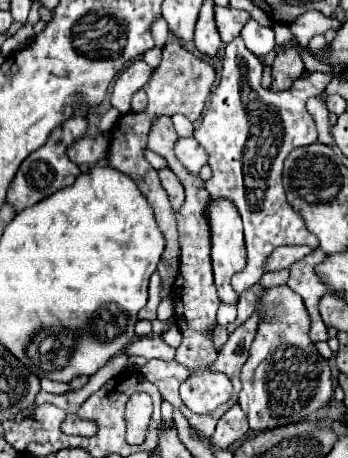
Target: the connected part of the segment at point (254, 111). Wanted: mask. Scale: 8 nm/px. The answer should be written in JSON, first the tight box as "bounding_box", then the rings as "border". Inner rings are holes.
{"bounding_box":[193,35,331,295],"border":[[[237,35],[225,47],[221,81],[211,93],[211,101],[199,129],[193,137],[209,155],[209,167],[213,177],[205,181],[205,189],[211,197],[225,197],[235,203],[243,217],[247,267],[233,275],[231,285],[241,295],[253,287],[263,275],[263,259],[281,245],[307,245],[319,249],[319,239],[307,231],[303,219],[291,209],[281,185],[283,161],[295,149],[317,141],[315,123],[305,109],[305,103],[313,95],[325,93],[331,75],[307,73],[299,77],[287,93],[271,93],[261,87],[261,61],[245,47],[241,35]]]}

